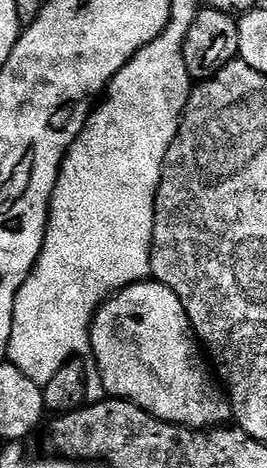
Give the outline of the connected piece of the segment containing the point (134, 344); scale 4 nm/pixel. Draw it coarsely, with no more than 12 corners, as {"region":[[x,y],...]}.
{"region":[[155,281],[92,319],[102,385],[167,423],[232,419],[186,309]]}

